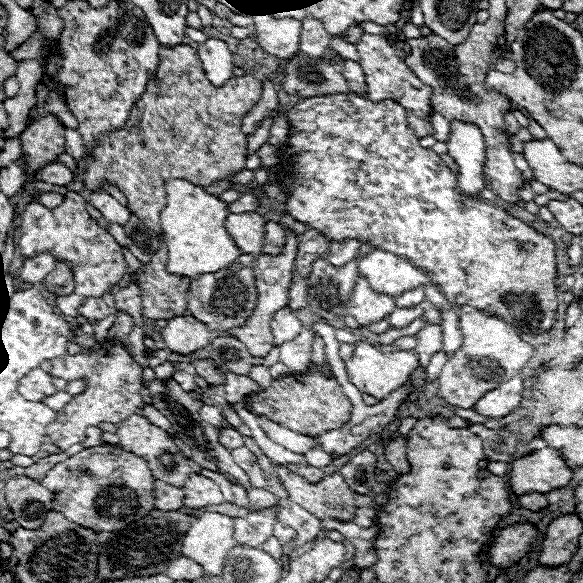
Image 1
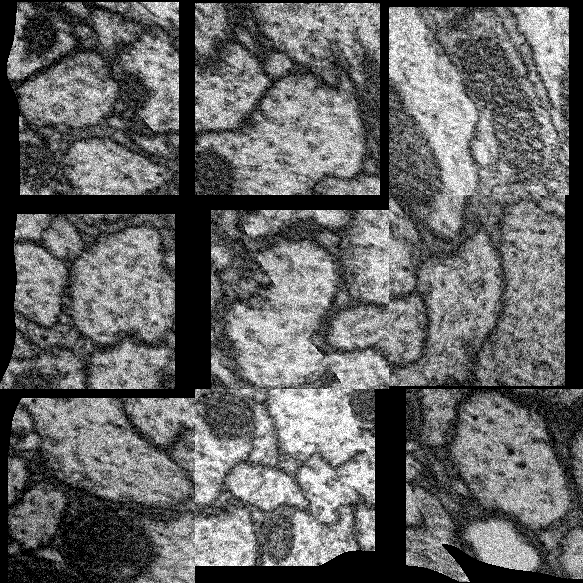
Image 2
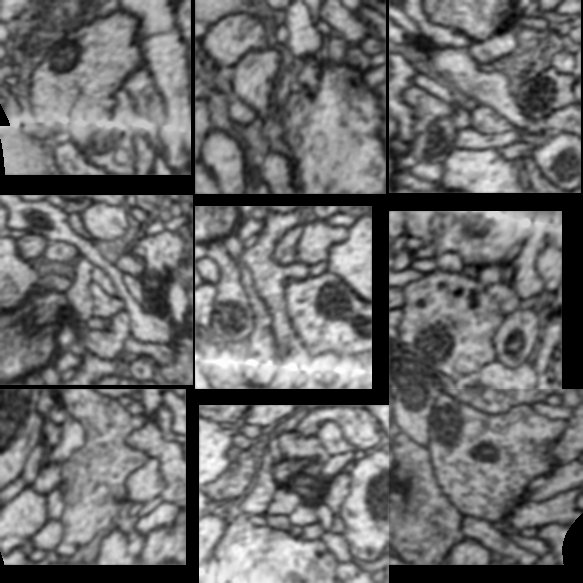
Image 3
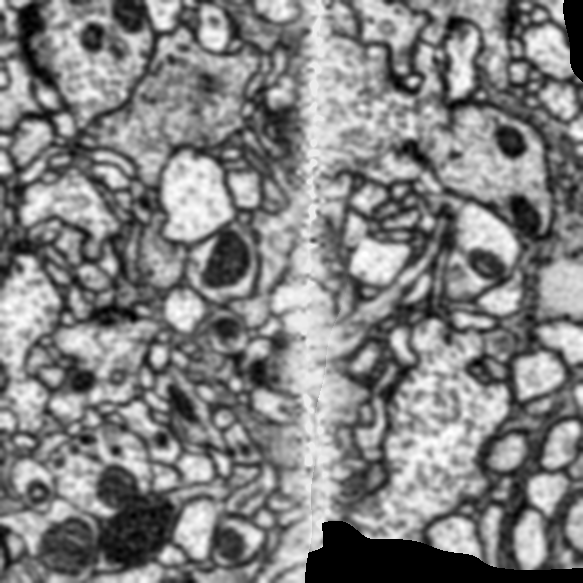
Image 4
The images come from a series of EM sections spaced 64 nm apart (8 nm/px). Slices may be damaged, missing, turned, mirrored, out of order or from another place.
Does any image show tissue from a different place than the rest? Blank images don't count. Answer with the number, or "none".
2

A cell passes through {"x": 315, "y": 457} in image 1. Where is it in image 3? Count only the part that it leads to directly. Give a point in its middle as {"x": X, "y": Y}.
{"x": 484, "y": 52}

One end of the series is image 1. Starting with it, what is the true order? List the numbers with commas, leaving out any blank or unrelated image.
1, 4, 3

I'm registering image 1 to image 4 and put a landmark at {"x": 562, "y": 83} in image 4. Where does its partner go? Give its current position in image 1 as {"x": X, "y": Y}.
{"x": 571, "y": 194}

